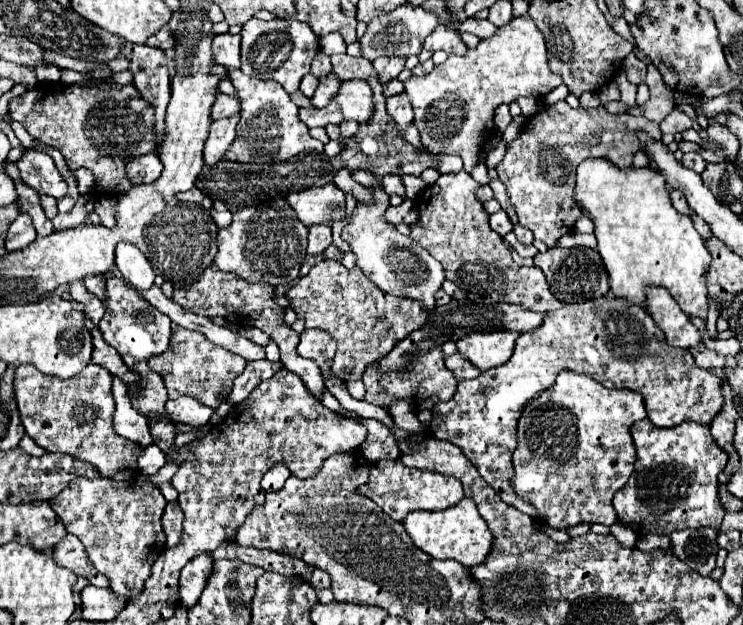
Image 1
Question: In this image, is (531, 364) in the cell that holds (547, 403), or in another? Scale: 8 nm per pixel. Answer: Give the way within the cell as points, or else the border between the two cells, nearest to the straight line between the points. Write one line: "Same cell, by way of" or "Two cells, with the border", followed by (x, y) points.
Two cells, with the border (517, 429), (518, 420), (522, 415), (523, 409), (533, 399), (542, 395), (544, 390), (553, 387), (559, 373), (563, 371), (578, 373)

